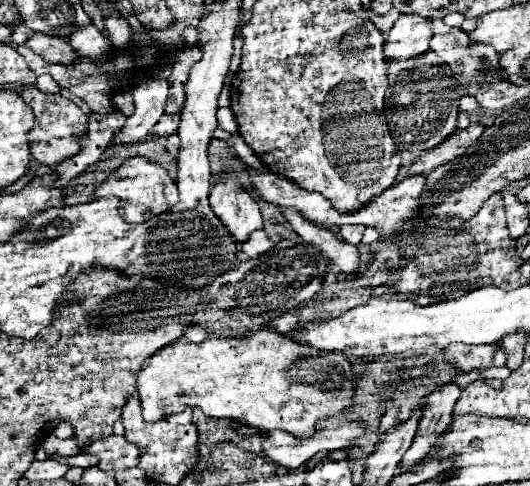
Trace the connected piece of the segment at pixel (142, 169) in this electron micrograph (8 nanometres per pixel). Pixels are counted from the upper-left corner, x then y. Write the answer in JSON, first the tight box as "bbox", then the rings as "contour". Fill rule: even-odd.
{"bbox":[96,156,178,222],"contour":[[[142,156],[128,158],[120,168],[116,168],[100,188],[96,188],[96,198],[116,196],[120,200],[120,214],[126,222],[144,222],[160,212],[170,210],[178,202],[178,188],[170,174],[156,162],[150,162]]]}

